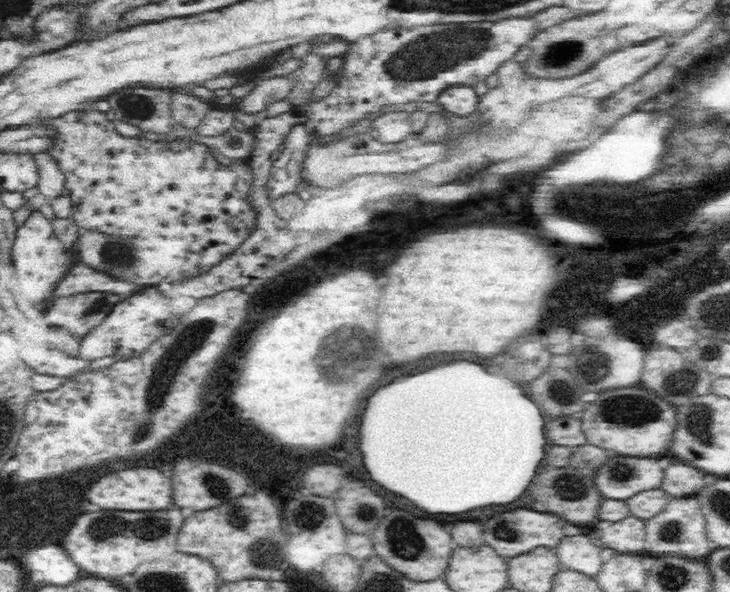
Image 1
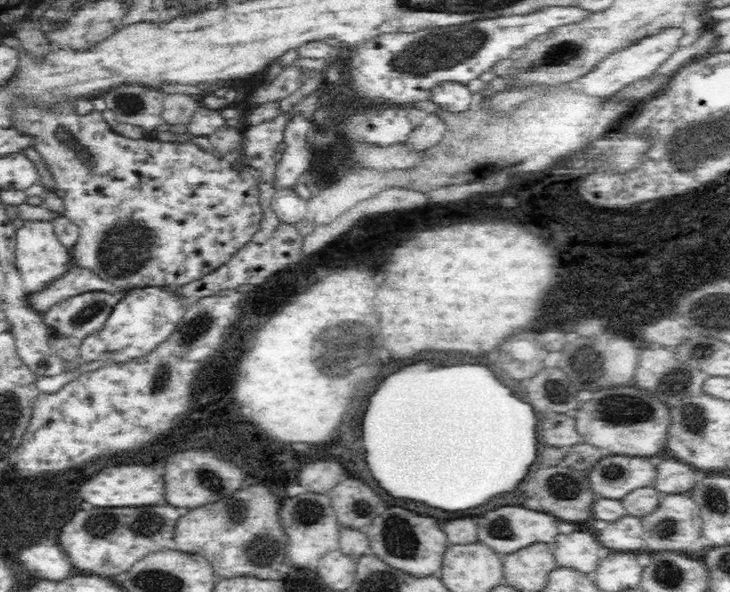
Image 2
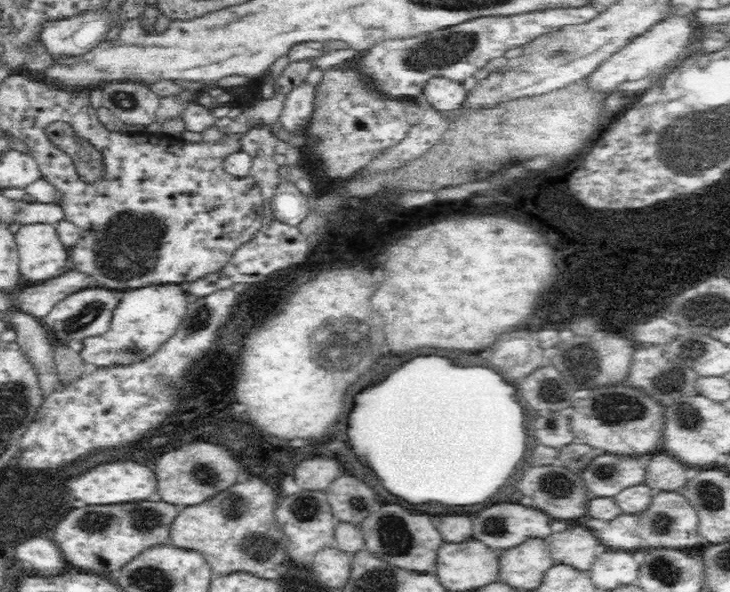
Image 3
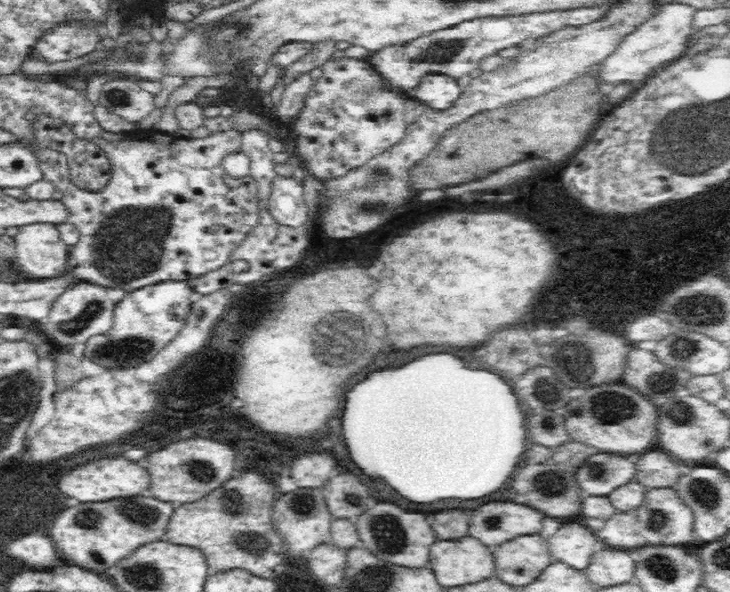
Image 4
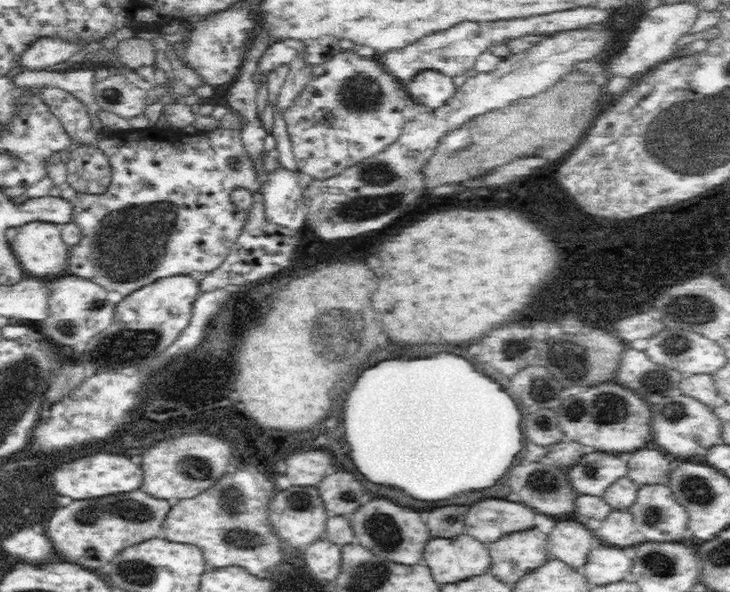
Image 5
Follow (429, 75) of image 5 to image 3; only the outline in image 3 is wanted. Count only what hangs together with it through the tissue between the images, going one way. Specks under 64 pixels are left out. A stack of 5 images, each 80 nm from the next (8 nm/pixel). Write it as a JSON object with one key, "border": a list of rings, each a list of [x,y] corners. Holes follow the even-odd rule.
{"border":[[[432,78],[423,91],[422,103],[436,112],[450,113],[461,109],[466,102],[468,90],[460,83],[446,78]]]}

